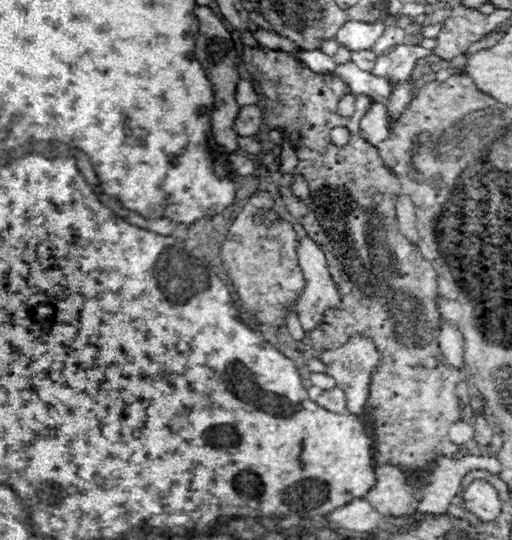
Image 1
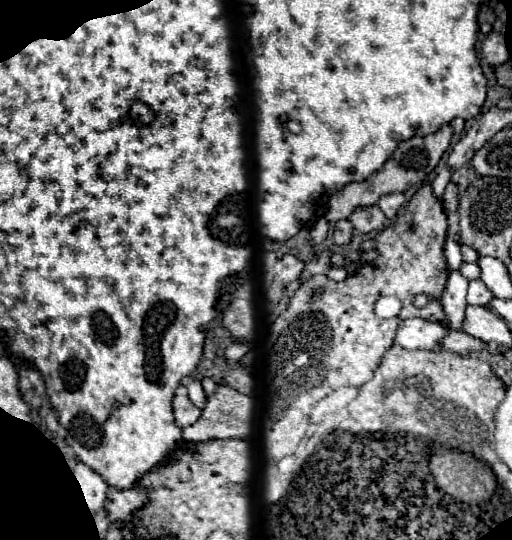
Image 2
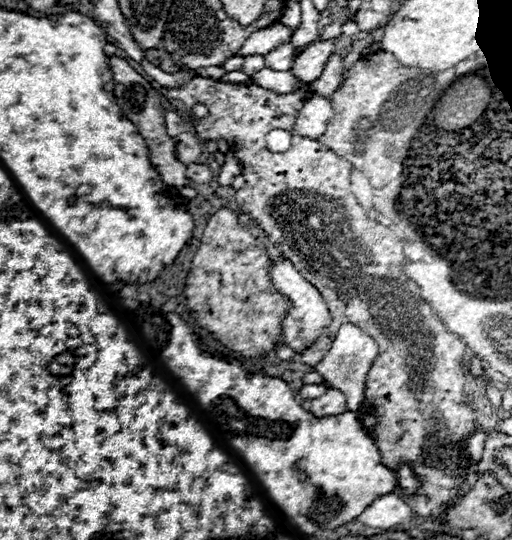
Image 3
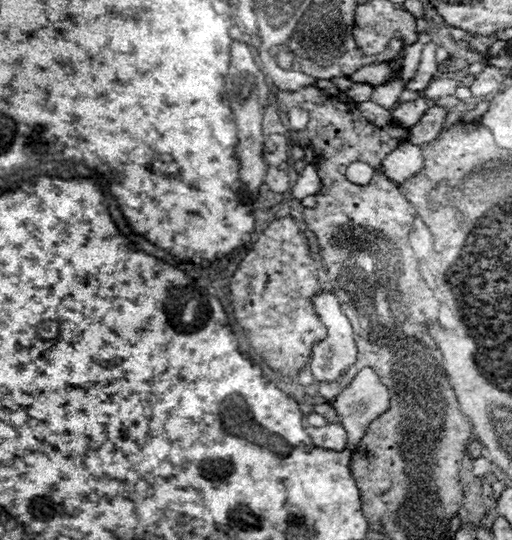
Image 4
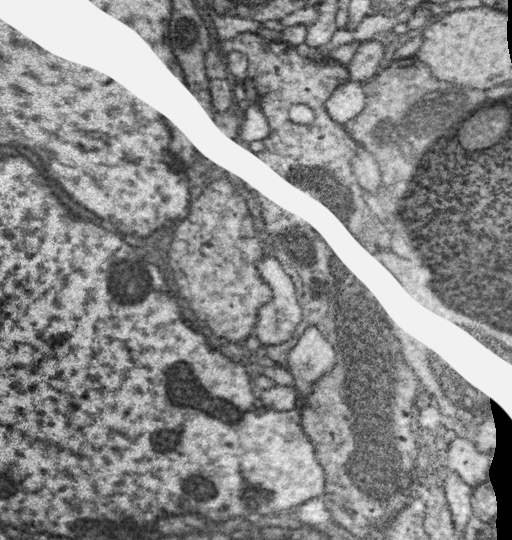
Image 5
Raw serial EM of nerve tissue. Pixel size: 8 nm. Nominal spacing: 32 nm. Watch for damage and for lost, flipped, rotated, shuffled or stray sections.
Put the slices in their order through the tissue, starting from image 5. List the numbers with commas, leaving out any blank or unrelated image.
5, 4, 3, 2, 1

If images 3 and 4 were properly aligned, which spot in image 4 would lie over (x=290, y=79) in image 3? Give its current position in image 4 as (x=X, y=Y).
(x=390, y=119)

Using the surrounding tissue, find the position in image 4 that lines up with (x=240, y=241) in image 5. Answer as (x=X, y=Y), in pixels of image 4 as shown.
(x=303, y=278)

